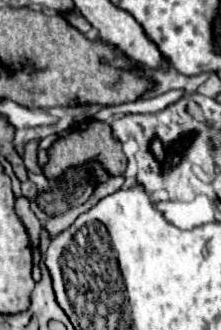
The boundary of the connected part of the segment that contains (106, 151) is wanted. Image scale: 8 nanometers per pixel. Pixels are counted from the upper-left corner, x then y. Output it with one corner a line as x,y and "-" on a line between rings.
92,122
88,126
88,130
84,132
76,132
60,142
56,142
50,150
50,160
44,168
44,176
48,180
58,180
64,170
68,170
70,166
82,166
82,164
88,164
88,162
100,162
104,170
108,170
110,176
124,176
126,172
126,158
122,154
122,146
112,138
112,132
110,132
110,126
106,122

